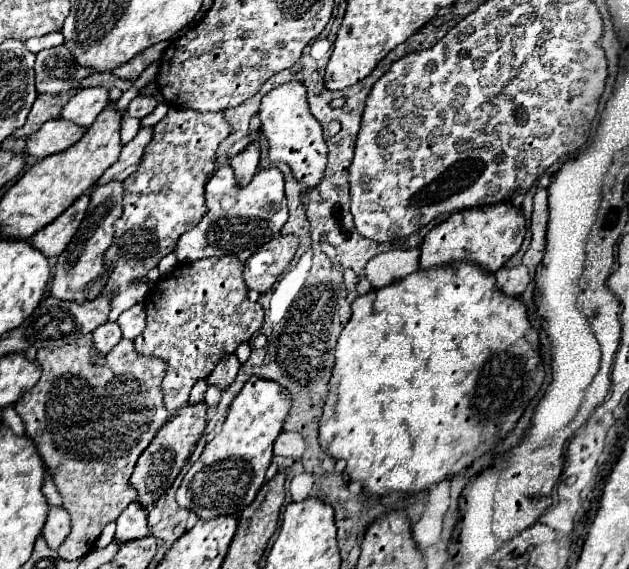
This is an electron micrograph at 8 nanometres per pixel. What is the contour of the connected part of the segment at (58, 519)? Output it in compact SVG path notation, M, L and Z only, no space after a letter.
M50 507L46 525L42 529L42 537L46 539L50 549L58 549L70 531L70 517L62 507Z

